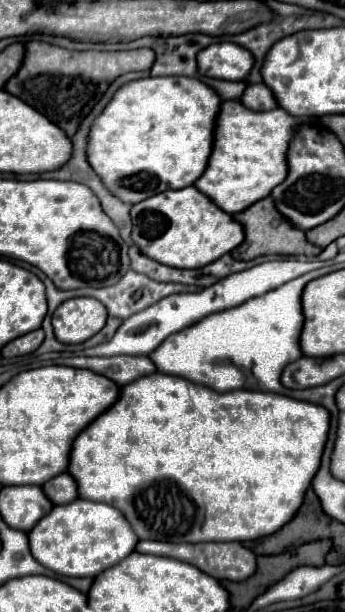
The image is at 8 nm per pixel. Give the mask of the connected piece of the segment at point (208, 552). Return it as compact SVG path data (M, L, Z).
M139 541L135 551L139 553L151 553L151 555L165 555L173 557L185 563L195 565L197 569L205 571L207 575L215 579L229 579L229 581L245 581L257 571L257 555L243 547L239 541L229 541L229 543L165 543L165 541Z

